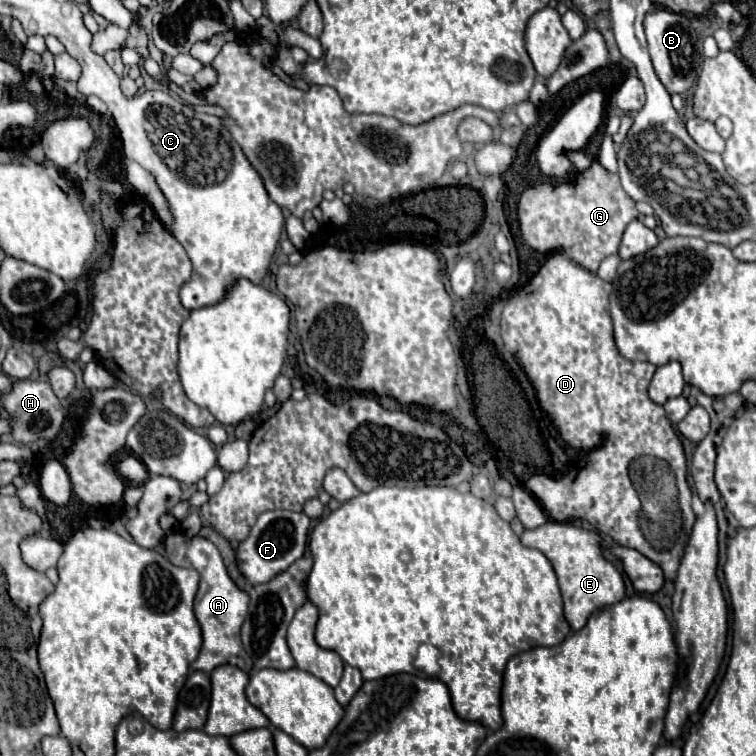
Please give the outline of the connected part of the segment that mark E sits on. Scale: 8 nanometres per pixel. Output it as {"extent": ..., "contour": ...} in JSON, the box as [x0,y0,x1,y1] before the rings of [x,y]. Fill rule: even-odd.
{"extent":[521,521,625,631],"contour":[[[547,521],[537,529],[523,531],[521,535],[523,545],[539,549],[553,563],[563,595],[565,619],[569,621],[573,631],[581,629],[593,611],[615,605],[625,597],[625,581],[619,569],[603,557],[601,541],[603,541],[601,535],[593,529],[583,529],[571,523],[557,521]]]}

